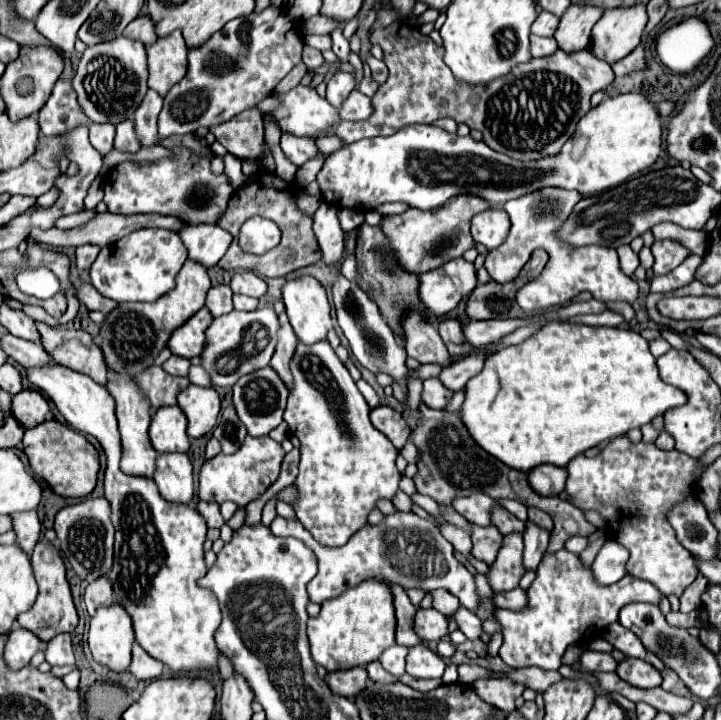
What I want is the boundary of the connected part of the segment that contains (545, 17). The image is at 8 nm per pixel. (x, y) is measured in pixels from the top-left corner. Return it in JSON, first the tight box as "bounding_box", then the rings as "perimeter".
{"bounding_box":[531,12,559,36],"perimeter":[[[541,12],[537,16],[537,20],[533,22],[531,26],[531,32],[537,34],[537,36],[553,36],[557,32],[557,26],[559,26],[559,16],[555,14],[549,14],[549,12]]]}

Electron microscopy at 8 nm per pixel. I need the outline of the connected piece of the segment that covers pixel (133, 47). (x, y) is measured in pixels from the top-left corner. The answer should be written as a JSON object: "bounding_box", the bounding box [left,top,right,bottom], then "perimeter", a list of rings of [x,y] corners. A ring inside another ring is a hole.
{"bounding_box":[73,36,149,124],"perimeter":[[[119,36],[115,40],[85,48],[77,66],[77,74],[73,78],[73,88],[77,92],[79,106],[93,122],[119,124],[133,118],[137,106],[143,102],[147,94],[147,76],[149,72],[143,44]]]}

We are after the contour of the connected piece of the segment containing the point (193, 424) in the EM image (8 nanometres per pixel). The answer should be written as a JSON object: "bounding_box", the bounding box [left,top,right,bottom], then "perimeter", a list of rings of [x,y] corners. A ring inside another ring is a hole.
{"bounding_box":[179,384,221,438],"perimeter":[[[191,384],[183,392],[179,392],[179,408],[185,412],[189,426],[187,434],[191,438],[205,436],[215,424],[221,410],[221,396],[215,388],[203,388]]]}

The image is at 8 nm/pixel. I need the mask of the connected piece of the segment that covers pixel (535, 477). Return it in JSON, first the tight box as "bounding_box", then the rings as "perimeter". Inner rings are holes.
{"bounding_box":[529,466,567,496],"perimeter":[[[537,466],[533,474],[529,474],[529,484],[541,496],[559,496],[565,490],[567,470],[559,466]]]}

